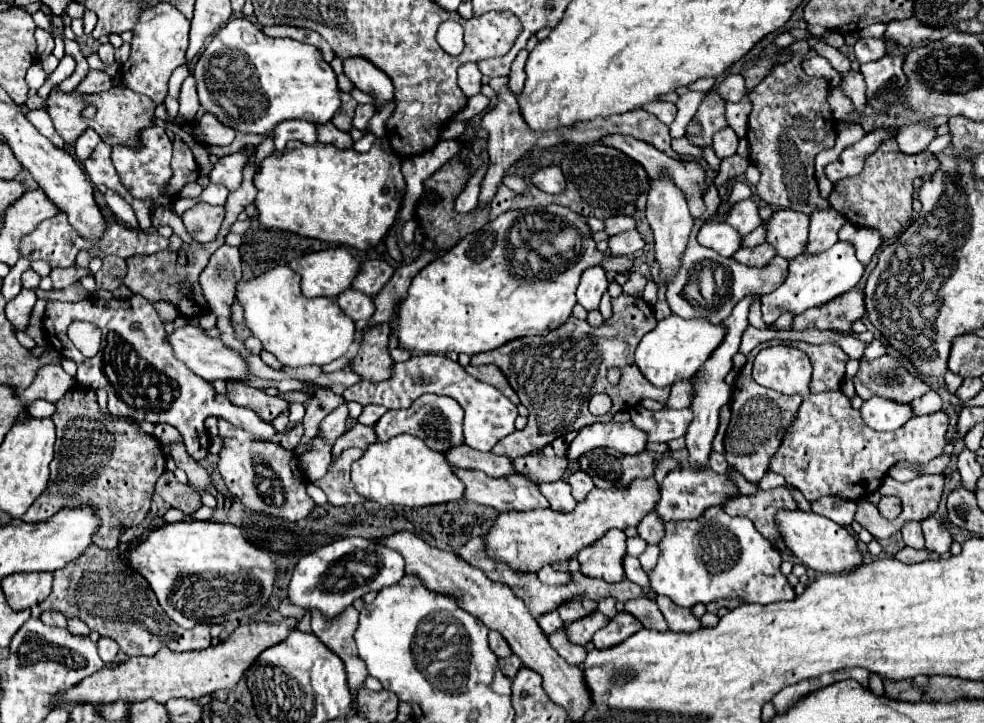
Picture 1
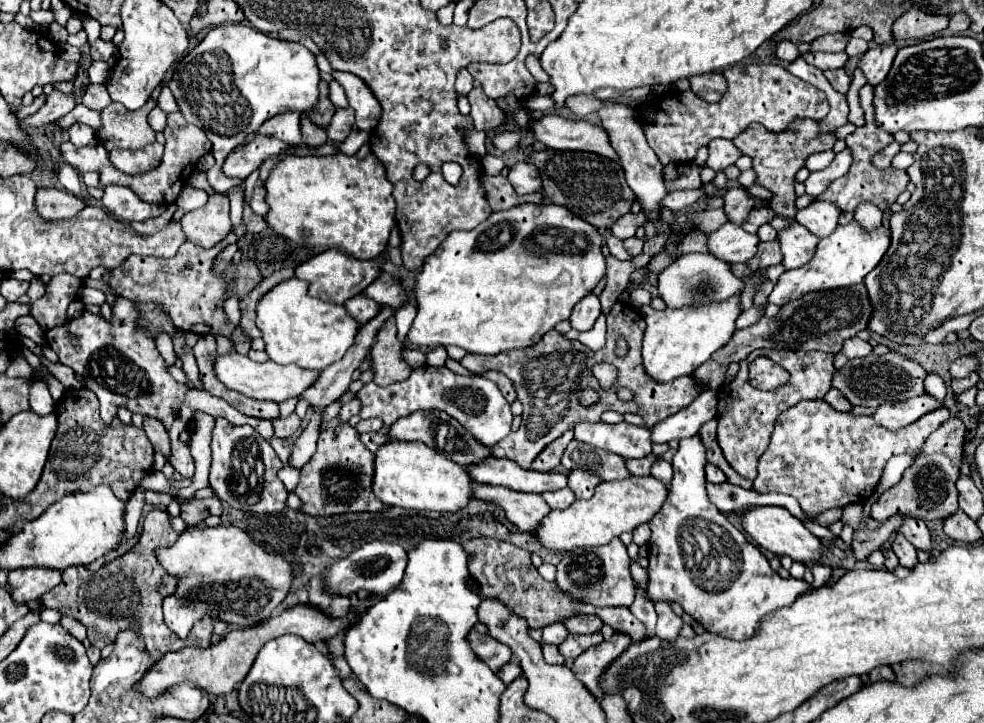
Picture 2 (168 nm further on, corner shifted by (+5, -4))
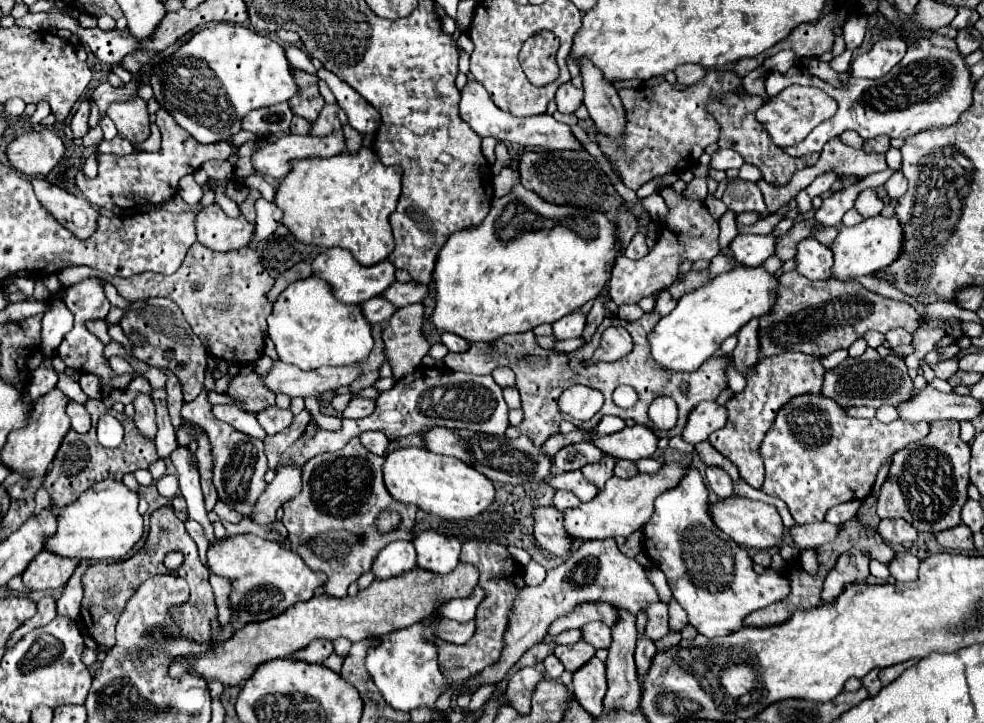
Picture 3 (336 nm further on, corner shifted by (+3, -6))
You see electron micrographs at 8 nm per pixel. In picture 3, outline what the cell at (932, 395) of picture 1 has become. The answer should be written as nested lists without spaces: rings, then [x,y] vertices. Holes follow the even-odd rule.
[[[947,359],[947,361],[941,361],[937,365],[931,365],[931,369],[935,371],[935,377],[939,379],[949,379],[953,377],[953,373],[959,369],[957,367],[957,359]]]

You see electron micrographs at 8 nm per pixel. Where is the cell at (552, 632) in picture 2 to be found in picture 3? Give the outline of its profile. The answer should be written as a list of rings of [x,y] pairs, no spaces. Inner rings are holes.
[[[569,629],[569,631],[559,633],[559,635],[555,637],[555,641],[557,641],[559,645],[573,645],[573,643],[577,643],[579,639],[581,639],[581,631],[579,631],[579,629]]]

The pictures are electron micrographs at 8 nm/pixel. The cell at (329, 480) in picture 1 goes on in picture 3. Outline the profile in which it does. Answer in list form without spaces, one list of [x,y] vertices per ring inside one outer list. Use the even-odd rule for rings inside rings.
[[[353,437],[353,441],[349,441],[343,449],[333,451],[333,453],[321,453],[315,455],[313,459],[309,459],[303,467],[303,489],[301,493],[287,501],[283,505],[283,525],[289,531],[291,537],[291,549],[303,557],[303,561],[313,569],[313,571],[321,571],[327,575],[327,583],[323,585],[323,593],[331,595],[331,597],[345,597],[347,595],[347,587],[351,583],[355,583],[359,579],[361,573],[369,571],[371,561],[375,559],[375,555],[389,543],[397,540],[413,540],[411,529],[415,523],[415,513],[417,507],[415,505],[407,505],[401,501],[395,501],[385,485],[383,485],[383,475],[381,475],[381,467],[383,467],[383,457],[377,457],[373,453],[369,453],[357,437]],[[381,511],[395,511],[401,517],[401,523],[397,525],[397,529],[381,533],[377,529],[377,517]],[[329,529],[349,529],[355,531],[359,535],[363,535],[363,543],[361,545],[353,545],[351,553],[345,559],[335,559],[335,561],[321,561],[319,557],[313,555],[313,551],[309,549],[307,541],[317,537],[321,531],[329,531]]]

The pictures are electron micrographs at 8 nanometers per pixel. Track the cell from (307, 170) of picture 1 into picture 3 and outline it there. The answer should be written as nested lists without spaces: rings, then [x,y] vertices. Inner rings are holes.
[[[361,147],[357,155],[333,155],[329,159],[301,159],[293,161],[291,173],[287,173],[275,191],[273,203],[283,211],[283,225],[293,237],[305,245],[317,247],[343,247],[353,253],[361,265],[375,265],[393,251],[393,233],[389,215],[401,195],[401,169],[397,165],[383,165],[369,147]]]

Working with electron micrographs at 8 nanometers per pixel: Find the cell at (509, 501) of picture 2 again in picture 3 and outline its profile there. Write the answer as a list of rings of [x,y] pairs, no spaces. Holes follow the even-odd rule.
[[[555,507],[533,509],[533,535],[543,549],[555,555],[565,555],[571,549],[571,537],[563,529],[563,513]]]

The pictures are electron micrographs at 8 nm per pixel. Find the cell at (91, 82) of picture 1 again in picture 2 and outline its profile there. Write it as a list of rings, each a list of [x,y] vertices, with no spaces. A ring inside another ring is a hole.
[[[53,91],[43,107],[39,111],[35,111],[33,115],[29,115],[25,121],[19,121],[21,127],[41,127],[41,125],[49,125],[53,123],[55,119],[67,115],[71,109],[75,107],[75,95],[65,95],[61,91]]]

